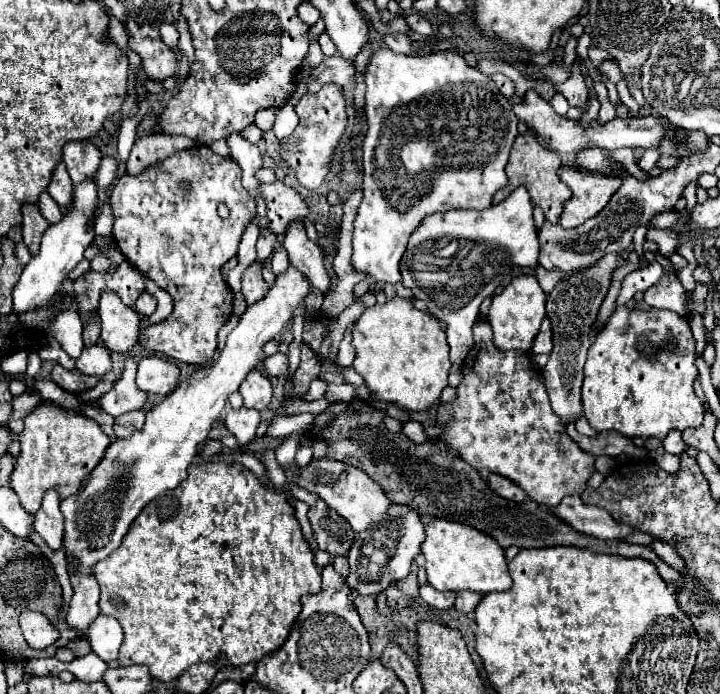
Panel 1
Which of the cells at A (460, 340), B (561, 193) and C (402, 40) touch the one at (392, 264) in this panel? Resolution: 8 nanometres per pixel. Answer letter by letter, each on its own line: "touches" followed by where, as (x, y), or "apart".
A: touches (420, 223)
B: touches (505, 169)
C: touches (398, 52)

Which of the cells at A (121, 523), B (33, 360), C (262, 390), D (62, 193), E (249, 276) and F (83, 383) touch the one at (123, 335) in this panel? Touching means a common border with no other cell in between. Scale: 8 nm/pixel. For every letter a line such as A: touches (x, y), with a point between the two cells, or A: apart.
A: apart
B: apart
C: apart
D: apart
E: apart
F: apart

